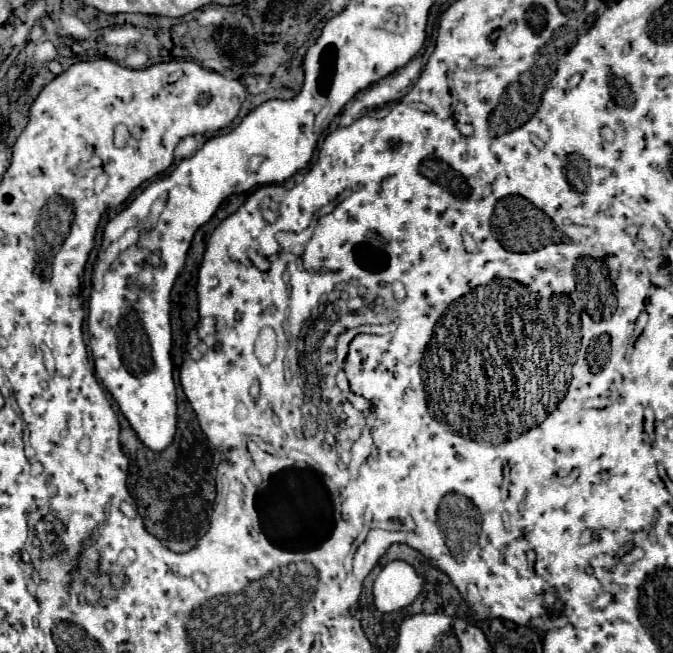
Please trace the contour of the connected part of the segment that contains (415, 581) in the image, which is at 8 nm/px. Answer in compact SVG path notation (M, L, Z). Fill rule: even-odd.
M390 561L374 581L374 605L382 613L408 607L424 589L424 579L406 561Z

